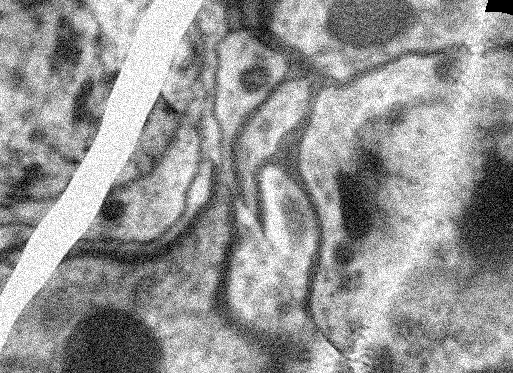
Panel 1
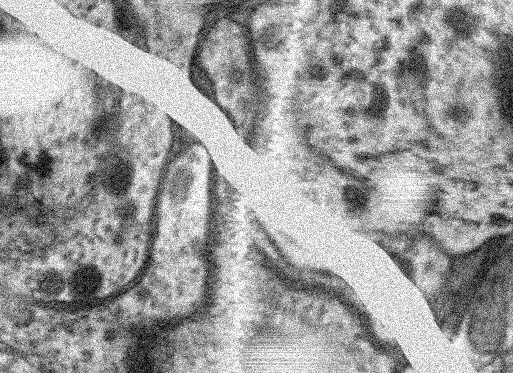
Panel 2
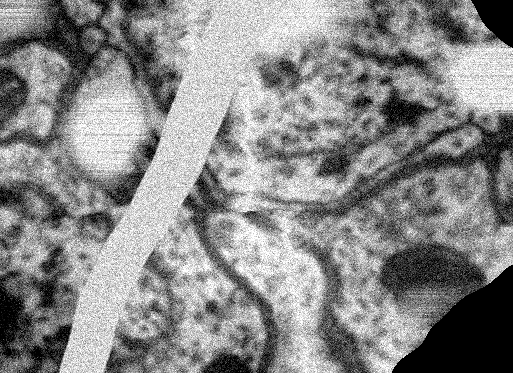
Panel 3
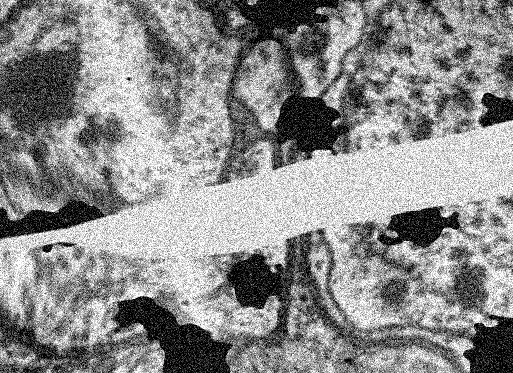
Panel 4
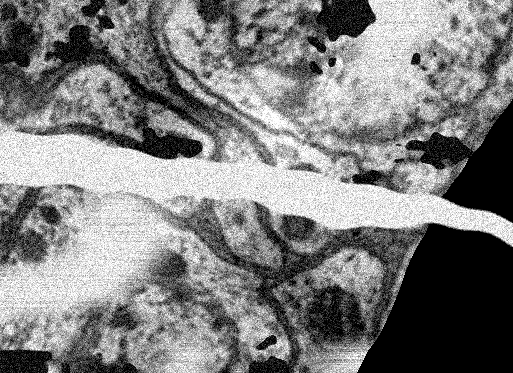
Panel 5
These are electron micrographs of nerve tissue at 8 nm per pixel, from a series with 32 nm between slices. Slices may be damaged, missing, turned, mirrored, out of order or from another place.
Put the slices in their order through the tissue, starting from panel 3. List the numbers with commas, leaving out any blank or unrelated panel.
3, 4, 2, 1, 5

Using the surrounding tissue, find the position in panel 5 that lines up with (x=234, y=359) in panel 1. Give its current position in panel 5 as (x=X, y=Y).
(x=52, y=36)

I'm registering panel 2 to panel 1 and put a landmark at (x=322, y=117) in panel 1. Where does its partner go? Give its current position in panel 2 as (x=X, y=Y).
(x=181, y=50)

